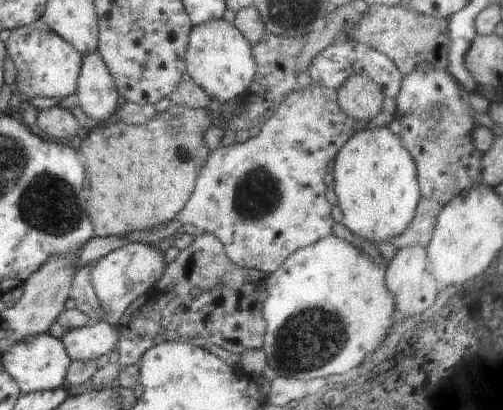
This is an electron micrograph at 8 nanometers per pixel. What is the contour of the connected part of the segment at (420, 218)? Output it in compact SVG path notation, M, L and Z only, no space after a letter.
M420 198L414 219L399 236L393 237L389 241L398 250L416 244L427 245L431 240L434 225L443 206L435 199Z

